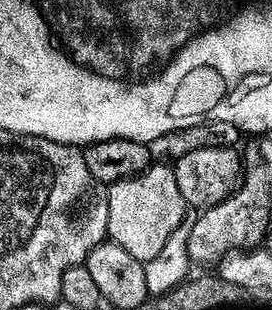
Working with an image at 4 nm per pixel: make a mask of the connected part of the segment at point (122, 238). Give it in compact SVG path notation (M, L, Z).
M166 161L151 162L149 167L139 175L133 175L127 179L121 179L115 183L109 184L106 196L108 197L108 229L107 236L124 249L128 249L128 253L132 253L132 257L136 257L136 261L147 263L152 261L160 253L160 249L164 249L168 237L172 237L172 233L176 233L176 229L181 223L187 222L188 204L184 193L180 191L180 185L176 181L175 168L166 163Z

